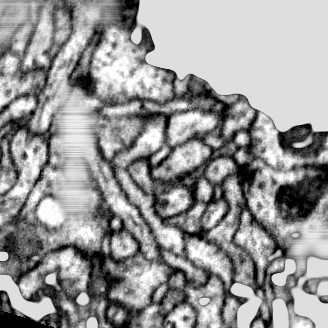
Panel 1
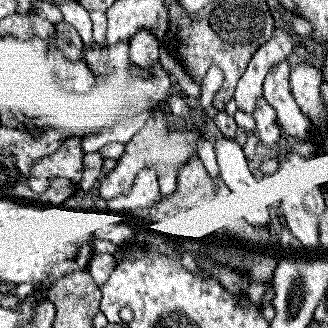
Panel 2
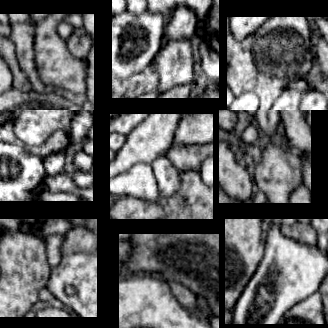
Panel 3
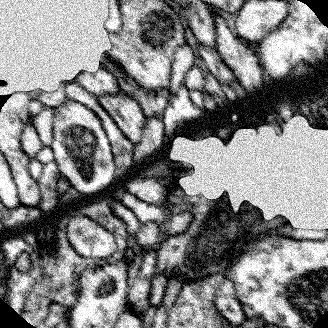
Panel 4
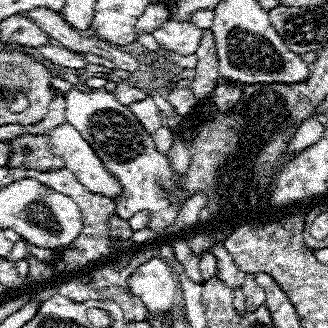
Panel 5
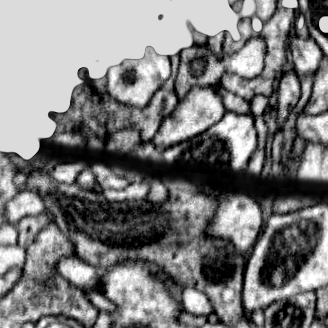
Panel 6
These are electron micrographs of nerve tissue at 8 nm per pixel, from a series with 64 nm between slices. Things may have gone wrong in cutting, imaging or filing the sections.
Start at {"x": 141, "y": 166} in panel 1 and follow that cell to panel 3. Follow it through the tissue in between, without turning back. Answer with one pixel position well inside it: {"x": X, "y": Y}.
{"x": 186, "y": 157}

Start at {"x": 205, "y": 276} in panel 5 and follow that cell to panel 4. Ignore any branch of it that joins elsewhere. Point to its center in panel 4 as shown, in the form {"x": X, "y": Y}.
{"x": 157, "y": 291}

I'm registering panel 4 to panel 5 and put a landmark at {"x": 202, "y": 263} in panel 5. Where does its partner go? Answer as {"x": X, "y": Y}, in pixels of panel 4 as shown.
{"x": 150, "y": 298}

